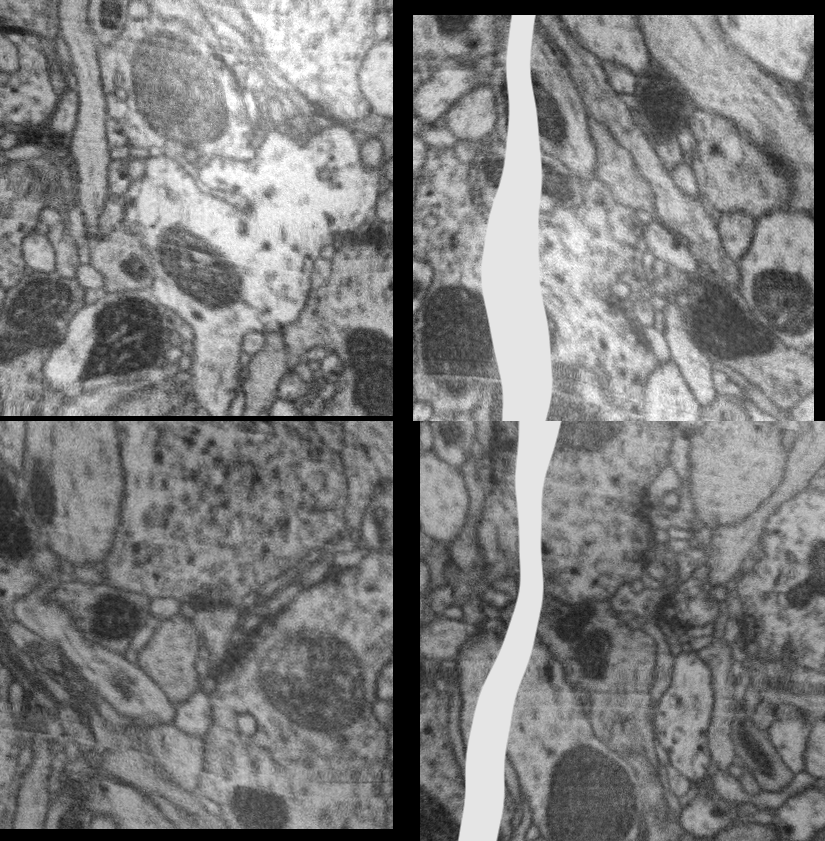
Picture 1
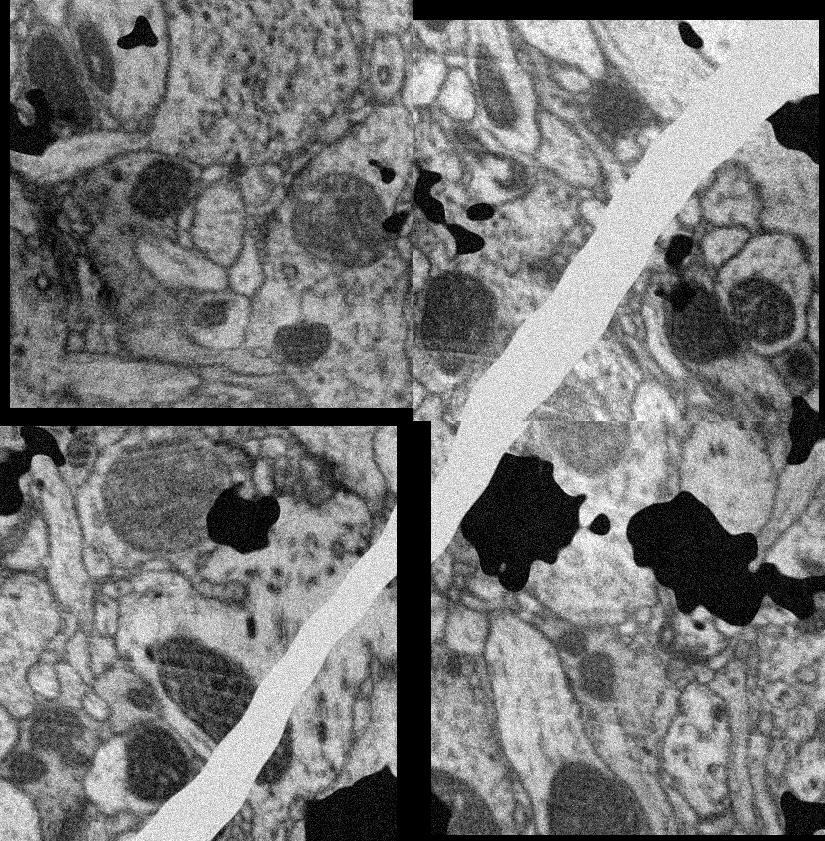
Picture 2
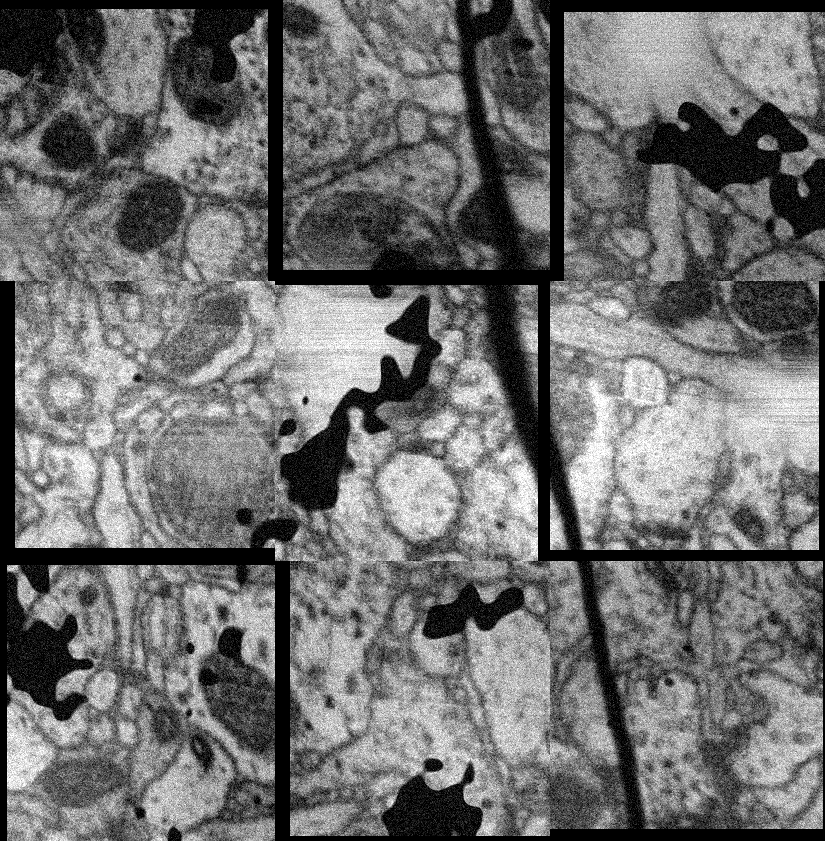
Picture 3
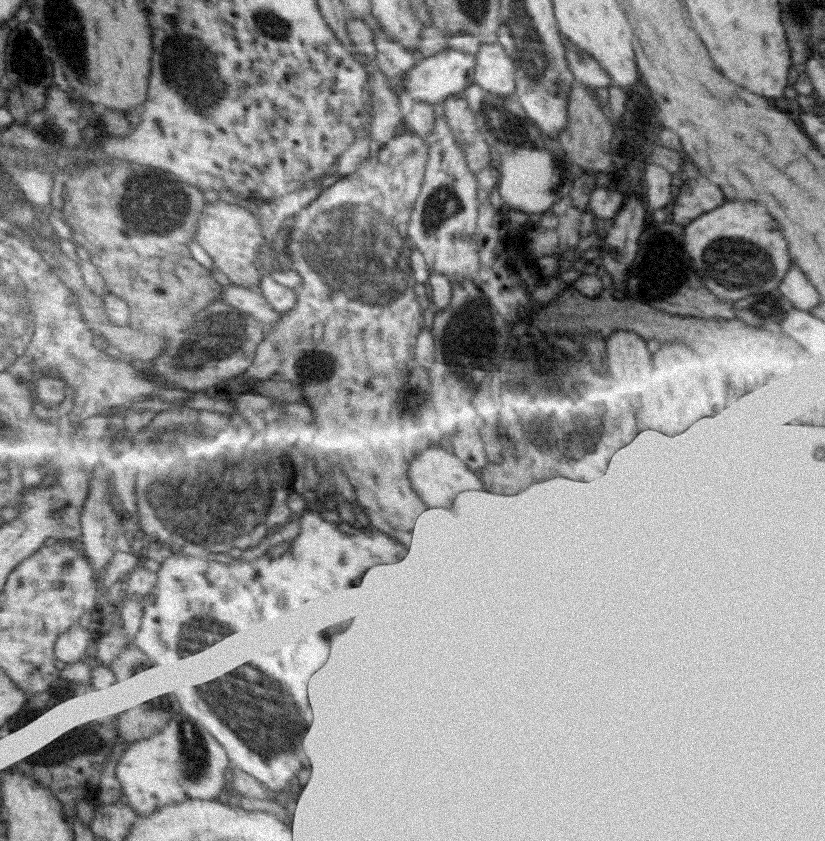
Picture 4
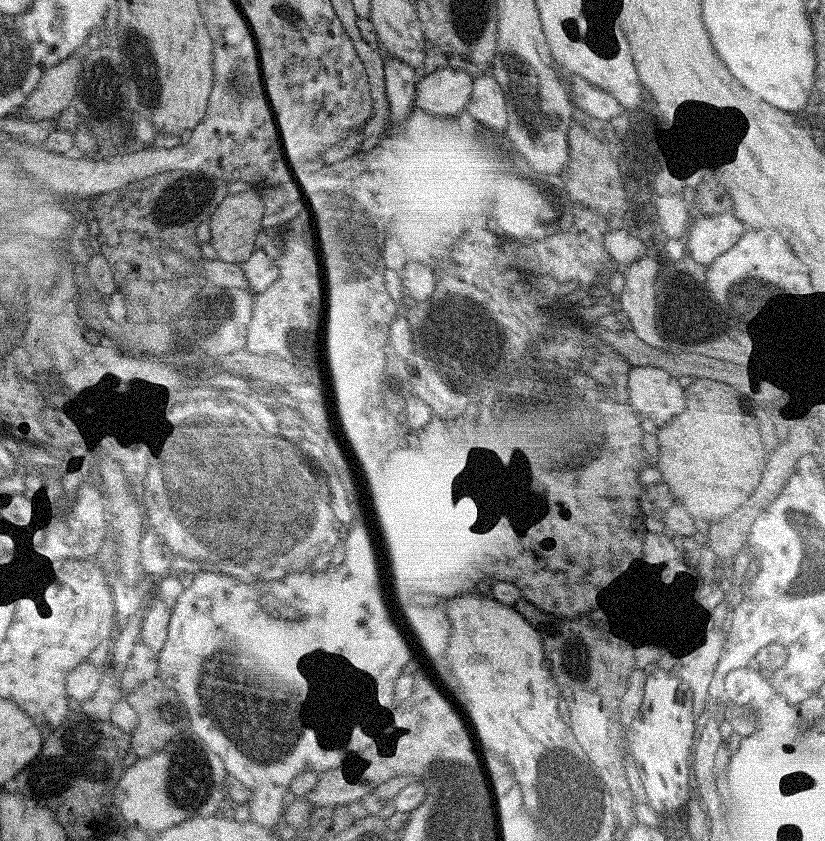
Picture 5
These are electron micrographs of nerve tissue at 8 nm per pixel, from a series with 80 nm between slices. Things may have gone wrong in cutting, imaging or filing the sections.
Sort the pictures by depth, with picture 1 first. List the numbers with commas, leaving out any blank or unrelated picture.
1, 2, 5, 4, 3

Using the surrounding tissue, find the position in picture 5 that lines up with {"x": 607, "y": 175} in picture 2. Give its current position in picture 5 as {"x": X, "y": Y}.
{"x": 640, "y": 208}

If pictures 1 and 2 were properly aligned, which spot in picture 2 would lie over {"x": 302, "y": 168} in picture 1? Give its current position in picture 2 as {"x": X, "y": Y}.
{"x": 313, "y": 534}

